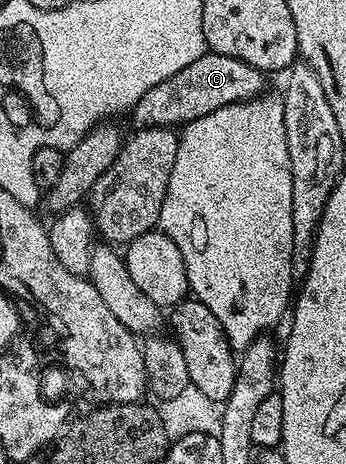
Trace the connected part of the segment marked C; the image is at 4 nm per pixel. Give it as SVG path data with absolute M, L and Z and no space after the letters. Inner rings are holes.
M212 52L198 53L197 57L191 60L191 64L187 64L182 70L167 76L167 80L155 84L147 92L141 94L139 101L131 107L134 122L132 125L137 128L142 126L184 127L188 123L199 120L199 116L207 116L215 112L215 108L223 108L227 104L236 102L249 102L252 98L258 97L266 89L265 78L266 75L262 71L243 60L235 60L231 56Z

